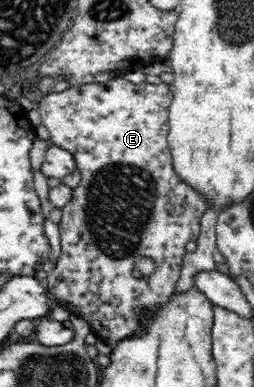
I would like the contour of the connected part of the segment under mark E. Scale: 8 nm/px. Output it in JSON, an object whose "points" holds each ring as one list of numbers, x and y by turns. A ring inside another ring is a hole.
{"points":[[122,76,112,77,106,83,86,83,81,86,71,86,64,94,55,94,49,91,43,95,38,104,38,112,42,118,42,125,47,127,51,135,51,141,54,146,67,152,71,152,75,158,77,171,80,172,81,180,77,187,72,189,71,201,65,207,61,208,62,218,59,226,61,234,61,256,57,261,56,268,47,275,47,292,55,301,62,303,63,307,70,314,82,317,90,325,90,329,109,346,113,346,121,339,131,338,133,335,139,335,139,329,143,326,139,324,139,309,141,307,157,307,165,303,173,293,176,293,176,283,180,278,180,271,183,265,183,255,186,253,185,245,189,241,197,240,200,232,200,223,202,215,210,208,206,201,206,195,203,191,197,191,194,187,185,183,185,180,179,178,179,174,173,168,171,149,169,148,169,111,172,103,172,91,170,86,165,83,151,84,149,82,134,85],[137,257,151,257,155,261,157,271,151,277,135,277,135,259]]}

